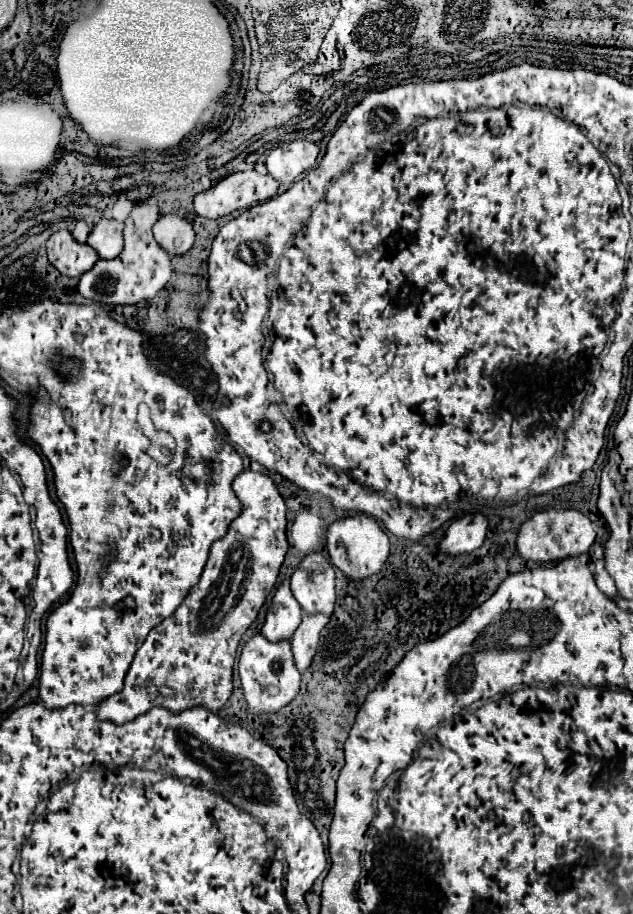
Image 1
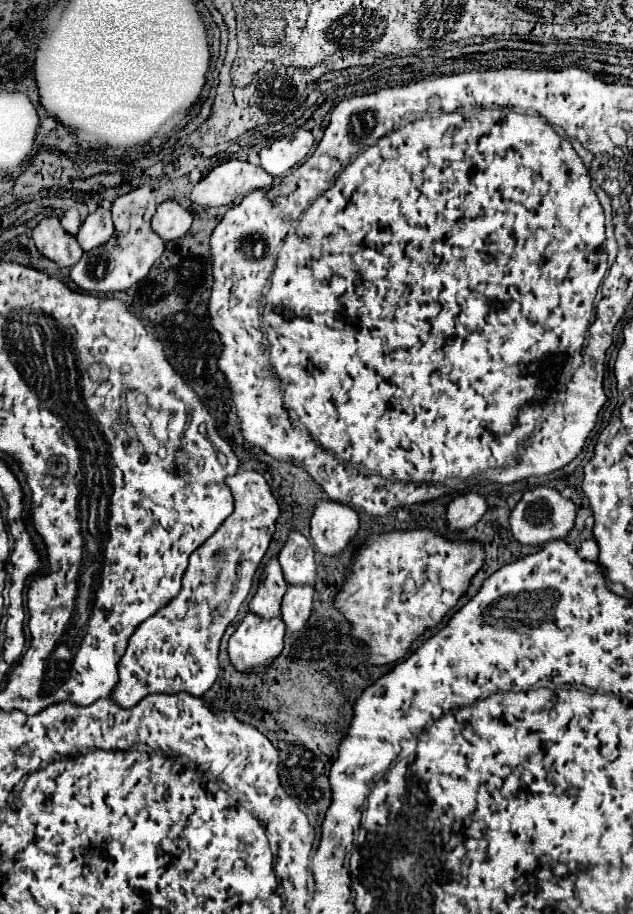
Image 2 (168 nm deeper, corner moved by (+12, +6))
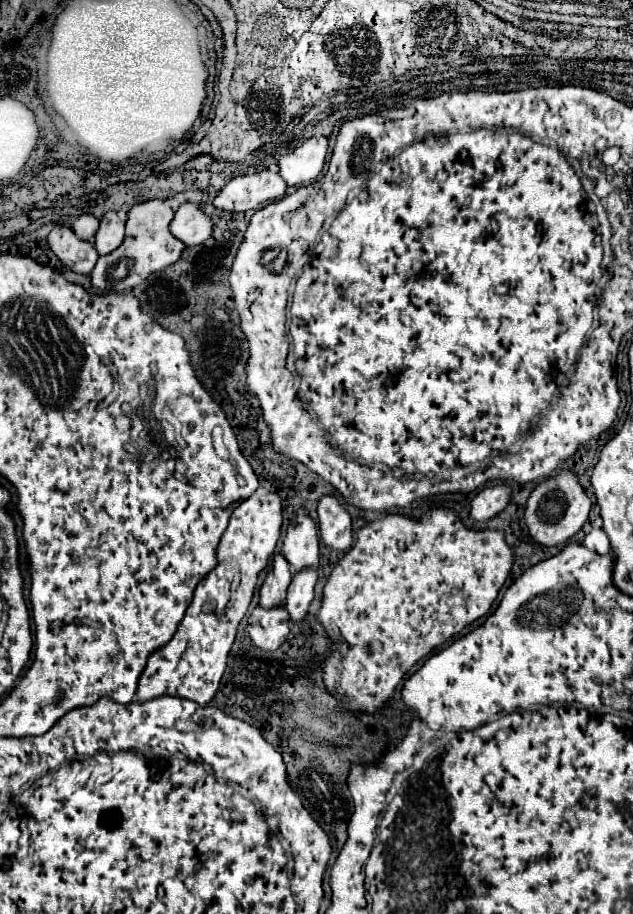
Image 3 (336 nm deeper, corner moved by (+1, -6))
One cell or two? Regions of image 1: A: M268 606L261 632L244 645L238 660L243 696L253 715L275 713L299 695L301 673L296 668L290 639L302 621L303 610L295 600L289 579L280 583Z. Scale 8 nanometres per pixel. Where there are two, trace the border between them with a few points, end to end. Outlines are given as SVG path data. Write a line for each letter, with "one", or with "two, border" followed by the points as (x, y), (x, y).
A: two, border (260, 632), (271, 640), (288, 639)

